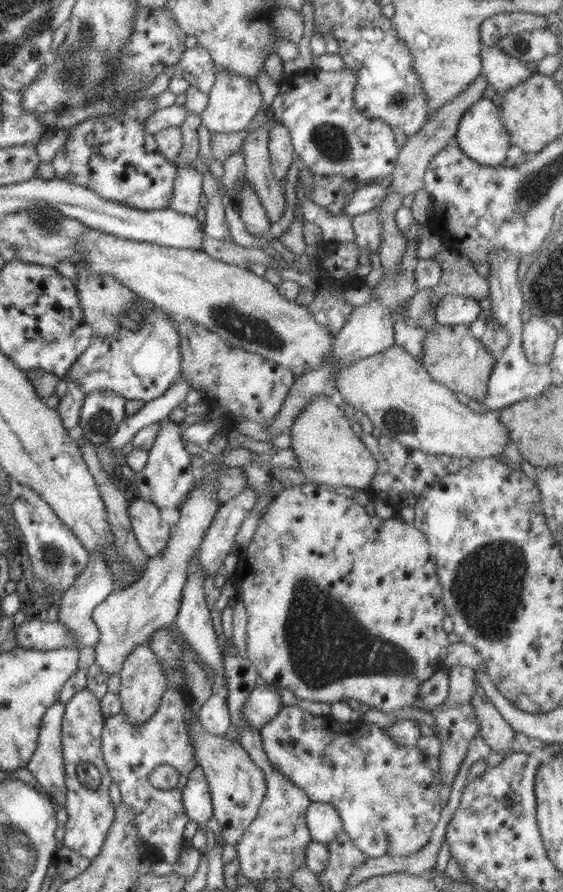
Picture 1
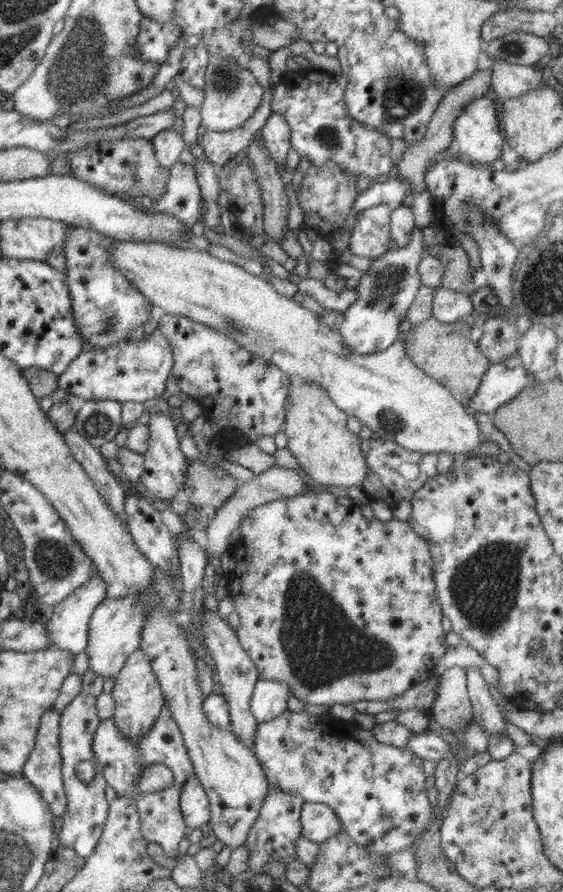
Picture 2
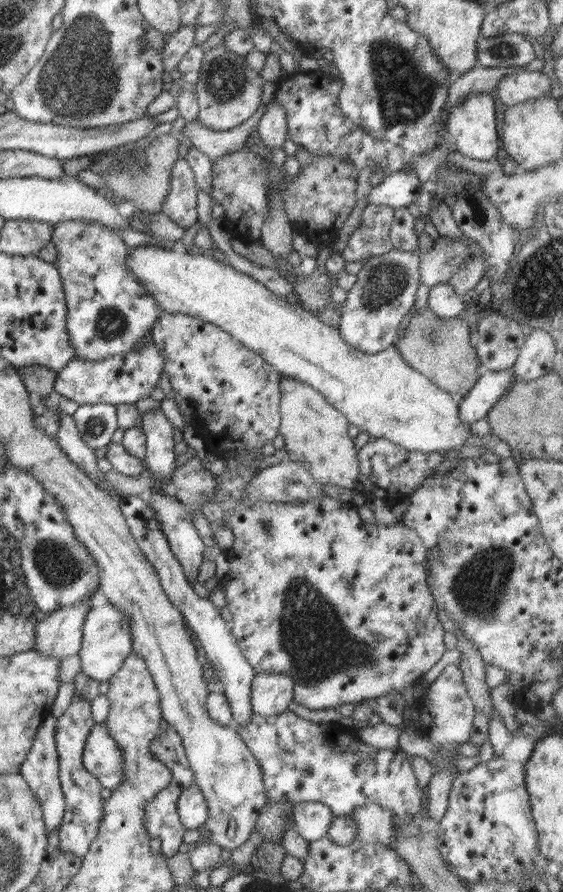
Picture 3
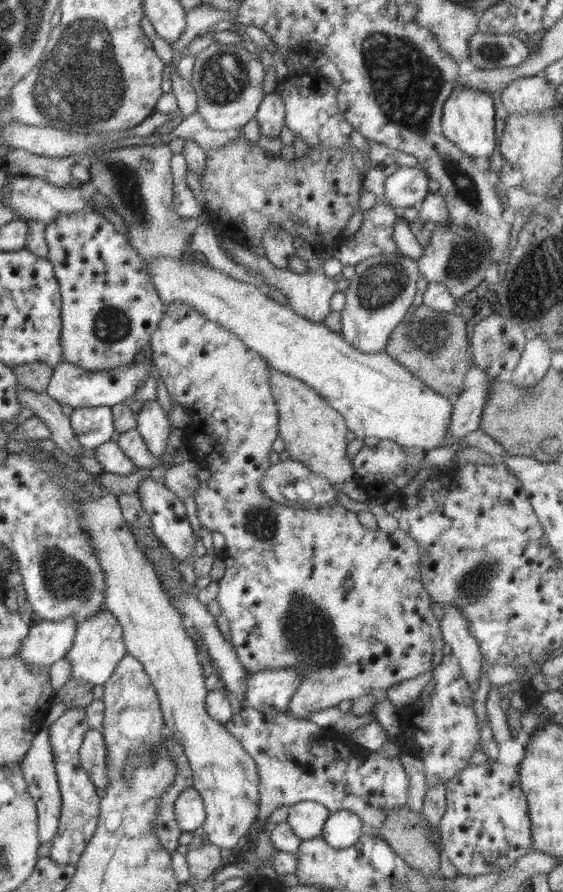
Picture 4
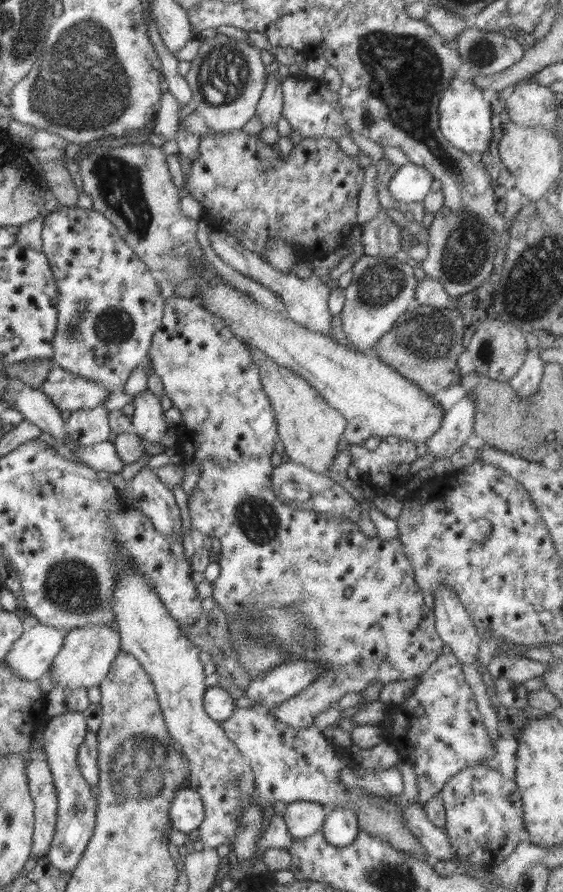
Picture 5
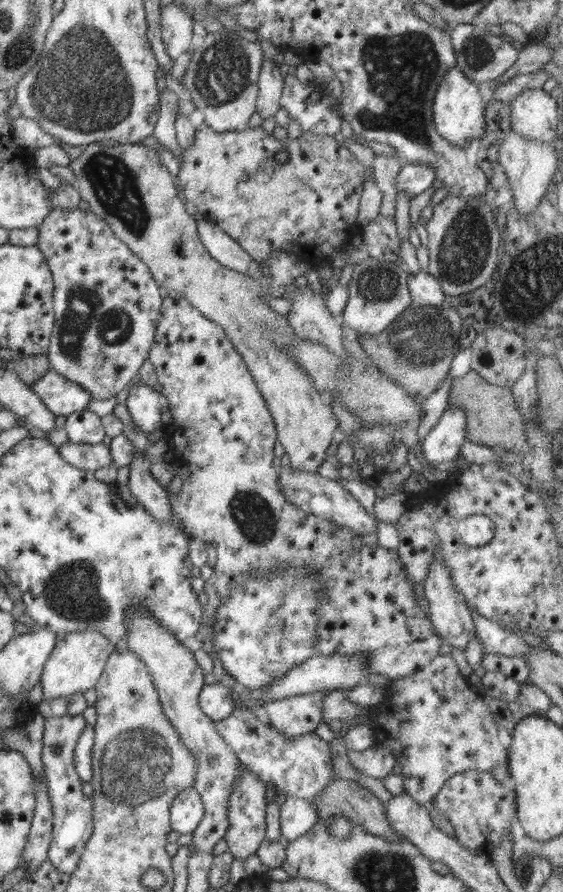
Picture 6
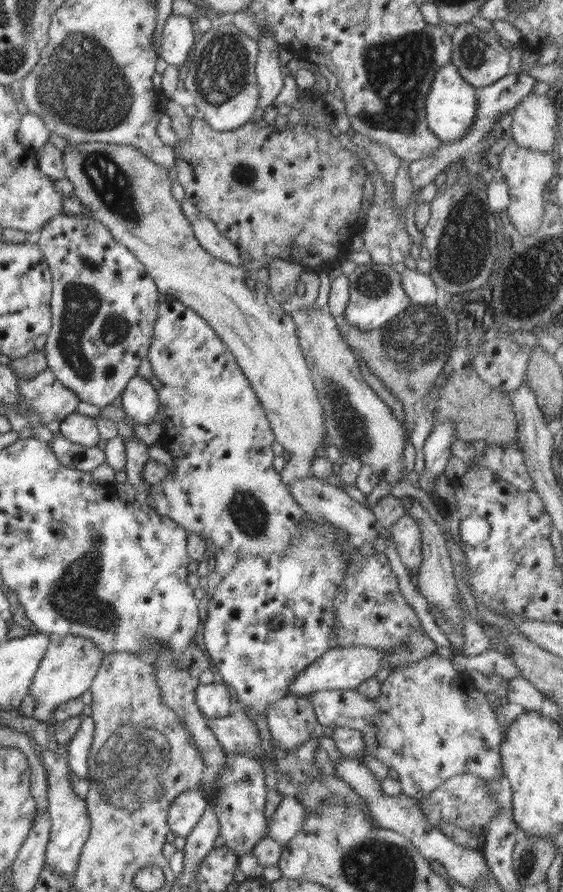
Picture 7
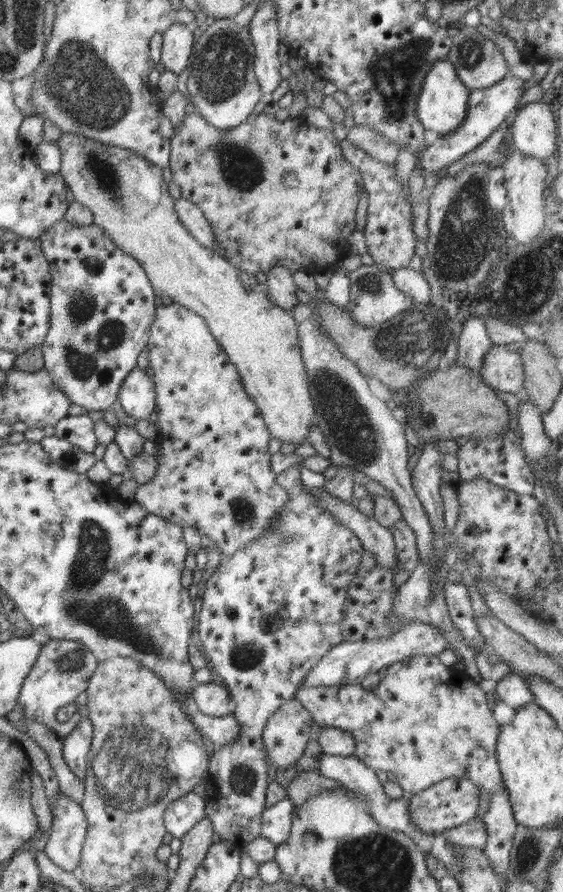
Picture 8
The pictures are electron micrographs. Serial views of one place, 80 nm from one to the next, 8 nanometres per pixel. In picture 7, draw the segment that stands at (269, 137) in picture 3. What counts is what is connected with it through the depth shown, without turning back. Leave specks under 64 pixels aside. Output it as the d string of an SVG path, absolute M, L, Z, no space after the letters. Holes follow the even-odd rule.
M260 32L257 45L259 53L255 62L255 75L259 86L258 106L265 110L268 106L276 106L275 100L282 90L285 75L280 71L280 45L272 33Z

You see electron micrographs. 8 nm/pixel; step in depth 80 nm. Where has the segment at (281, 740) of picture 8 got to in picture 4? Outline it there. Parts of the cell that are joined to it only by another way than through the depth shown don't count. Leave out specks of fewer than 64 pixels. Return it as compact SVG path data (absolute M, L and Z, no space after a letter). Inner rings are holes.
M174 302L165 306L164 316L160 319L157 329L152 333L152 338L148 344L151 349L152 361L156 365L156 370L162 375L163 383L167 388L168 394L173 402L178 402L180 406L190 415L190 410L194 410L194 404L198 402L198 418L191 416L191 422L200 424L202 430L198 430L192 440L196 448L208 448L210 442L214 440L214 450L198 450L200 456L195 456L196 461L202 458L226 458L220 462L206 462L205 468L210 470L210 478L201 482L198 492L194 495L196 502L196 514L200 520L201 526L207 528L210 532L220 532L225 538L225 570L222 578L217 581L219 590L215 600L223 610L223 615L229 620L230 634L235 646L235 652L239 661L246 669L254 673L261 670L289 668L294 672L301 674L300 686L292 695L287 712L296 719L307 720L310 712L316 710L322 711L331 707L338 707L342 700L355 700L366 694L383 695L387 688L410 680L425 672L431 670L443 659L444 639L439 627L439 620L432 613L432 602L428 591L424 588L420 580L420 555L419 546L416 541L402 529L398 528L392 533L377 530L369 530L362 526L357 519L357 514L347 510L341 505L326 504L311 508L292 508L280 503L274 502L268 498L260 488L260 482L263 479L265 470L271 465L268 454L270 454L272 442L279 436L279 416L275 398L271 393L270 386L270 365L264 358L250 350L235 334L220 326L218 322L208 320L203 314L192 310L190 306L182 302Z

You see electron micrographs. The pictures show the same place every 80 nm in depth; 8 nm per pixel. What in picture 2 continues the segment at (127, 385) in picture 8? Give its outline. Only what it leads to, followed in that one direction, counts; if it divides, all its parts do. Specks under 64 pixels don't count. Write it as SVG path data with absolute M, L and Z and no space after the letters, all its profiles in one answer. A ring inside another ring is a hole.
M160 412L152 415L147 425L150 431L150 438L147 451L143 454L144 468L140 482L146 488L146 492L150 492L155 498L160 498L164 502L170 500L175 504L174 496L183 488L183 482L189 467L189 462L186 462L188 458L180 451L180 438L176 433L175 421Z

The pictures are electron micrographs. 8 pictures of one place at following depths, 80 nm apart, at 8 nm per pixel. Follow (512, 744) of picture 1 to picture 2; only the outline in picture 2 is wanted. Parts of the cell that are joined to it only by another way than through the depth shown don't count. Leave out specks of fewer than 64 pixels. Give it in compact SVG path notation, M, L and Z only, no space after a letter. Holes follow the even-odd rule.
M468 667L467 691L471 700L473 721L486 729L488 738L490 736L502 736L506 731L504 718L501 710L496 706L497 702L490 694L489 686L484 680L482 673L476 667Z

